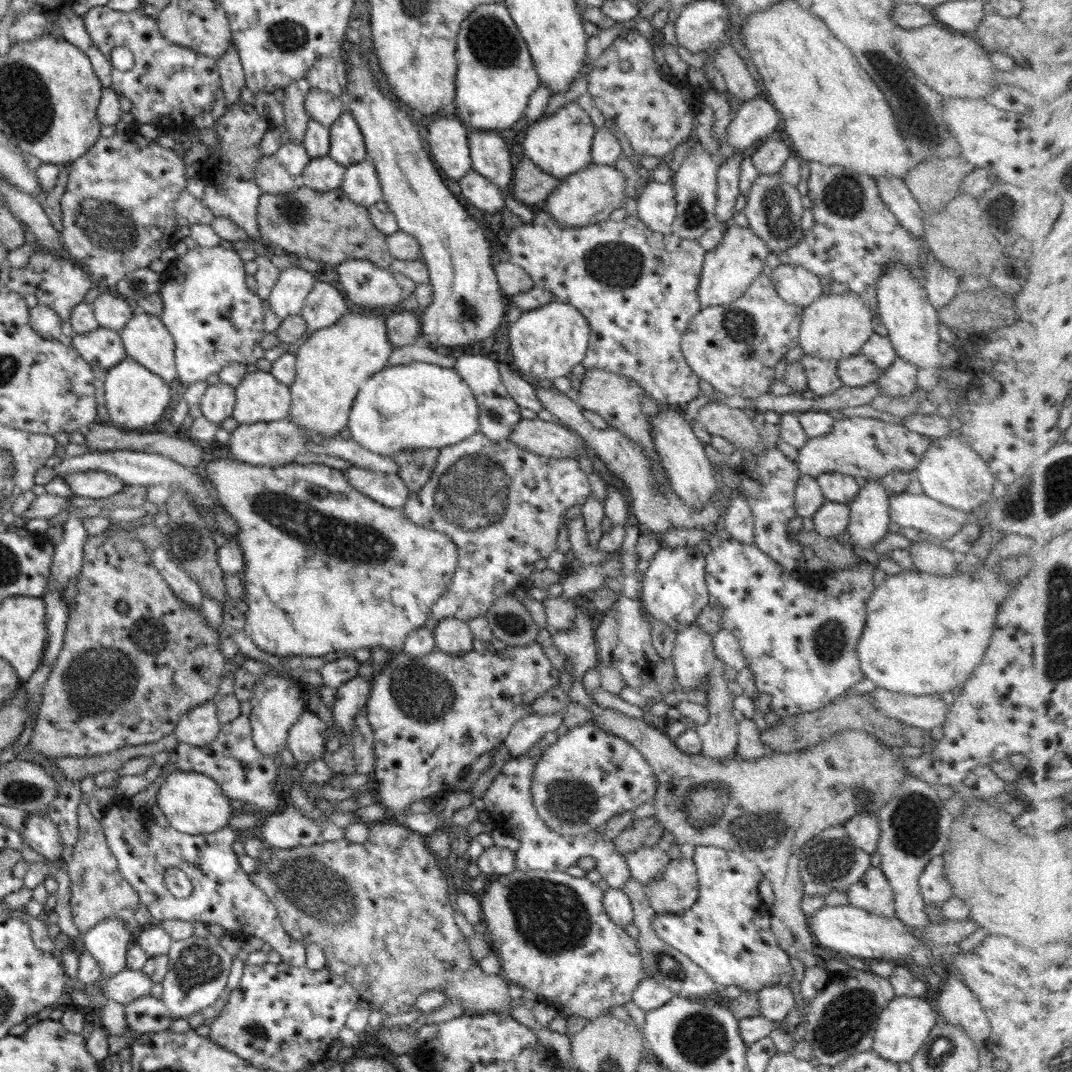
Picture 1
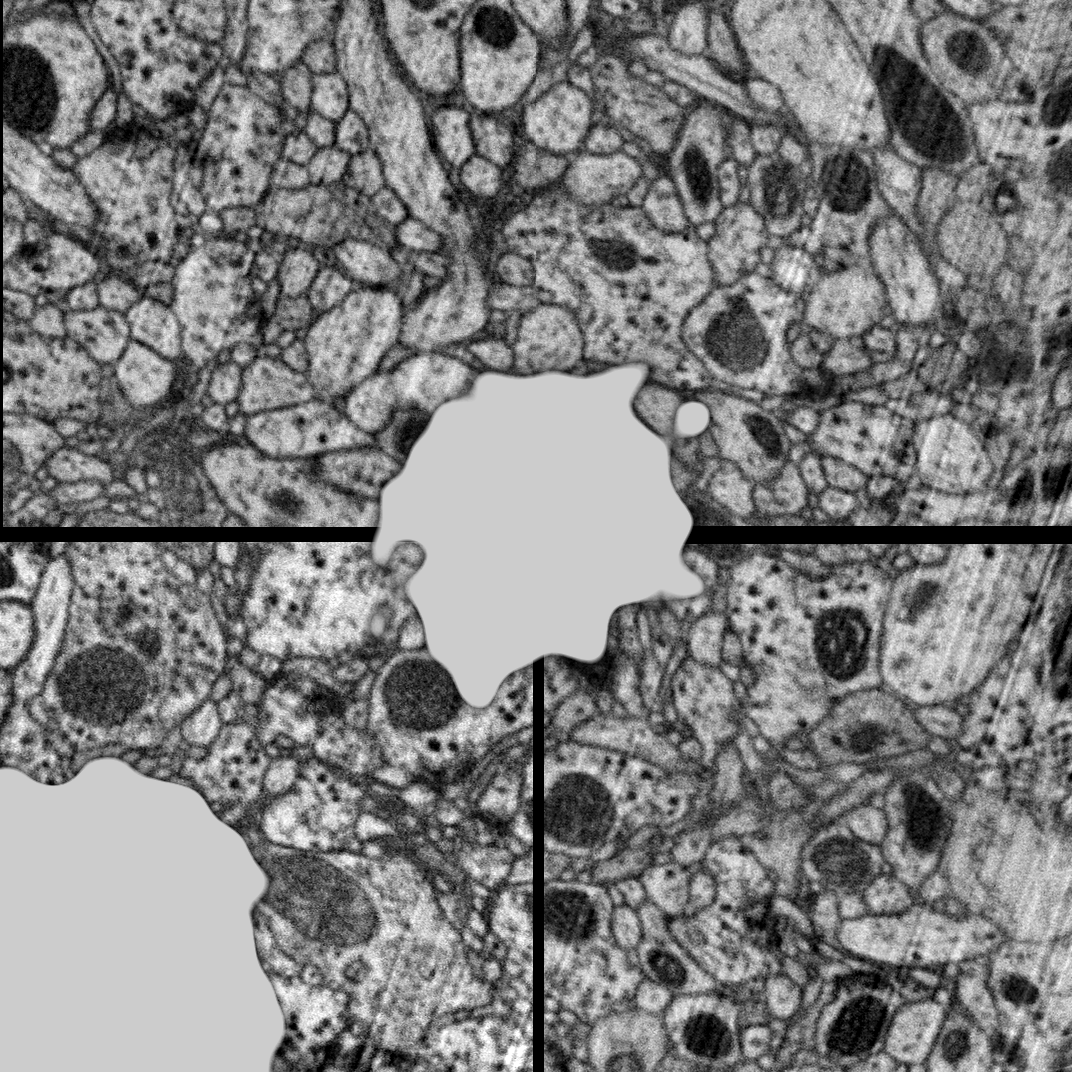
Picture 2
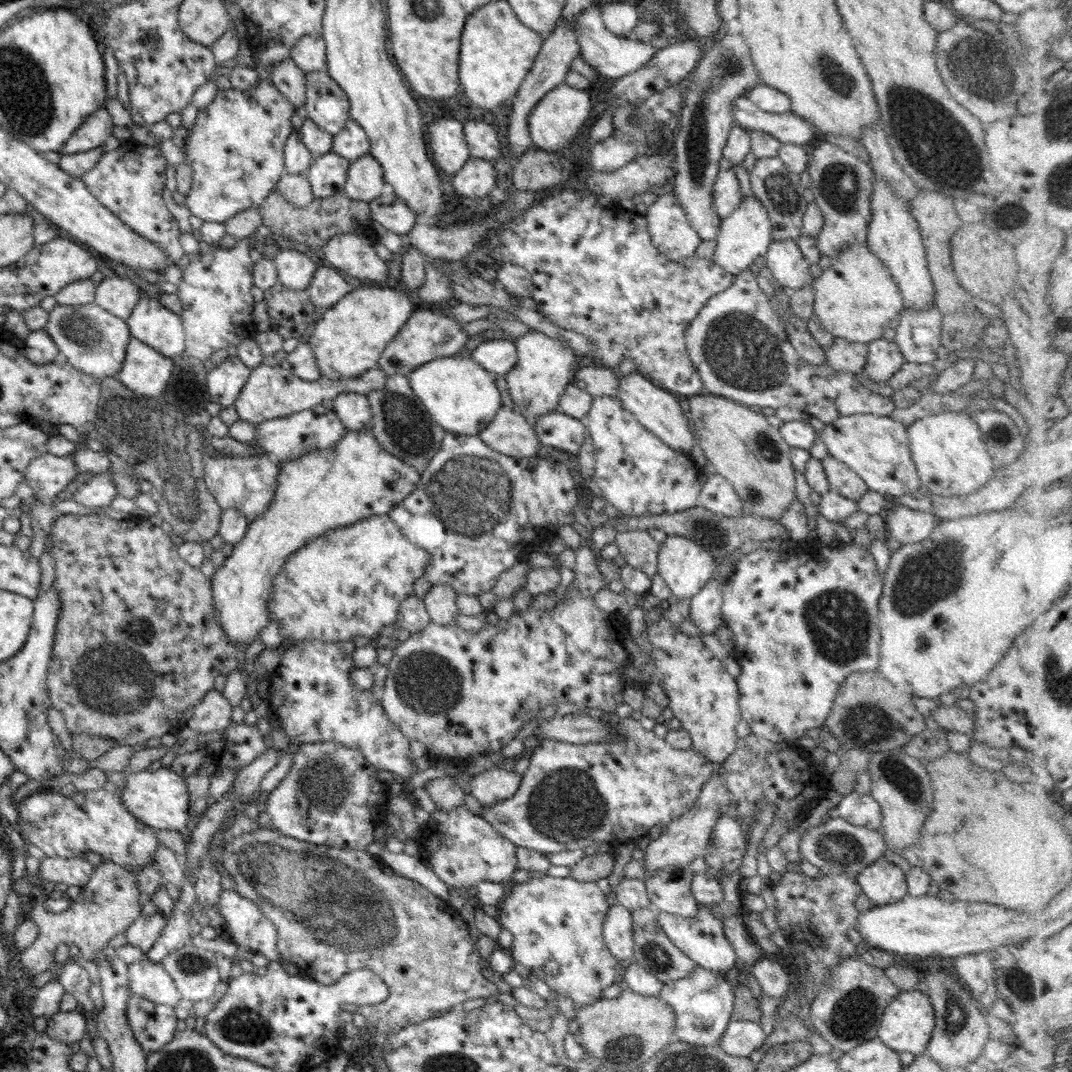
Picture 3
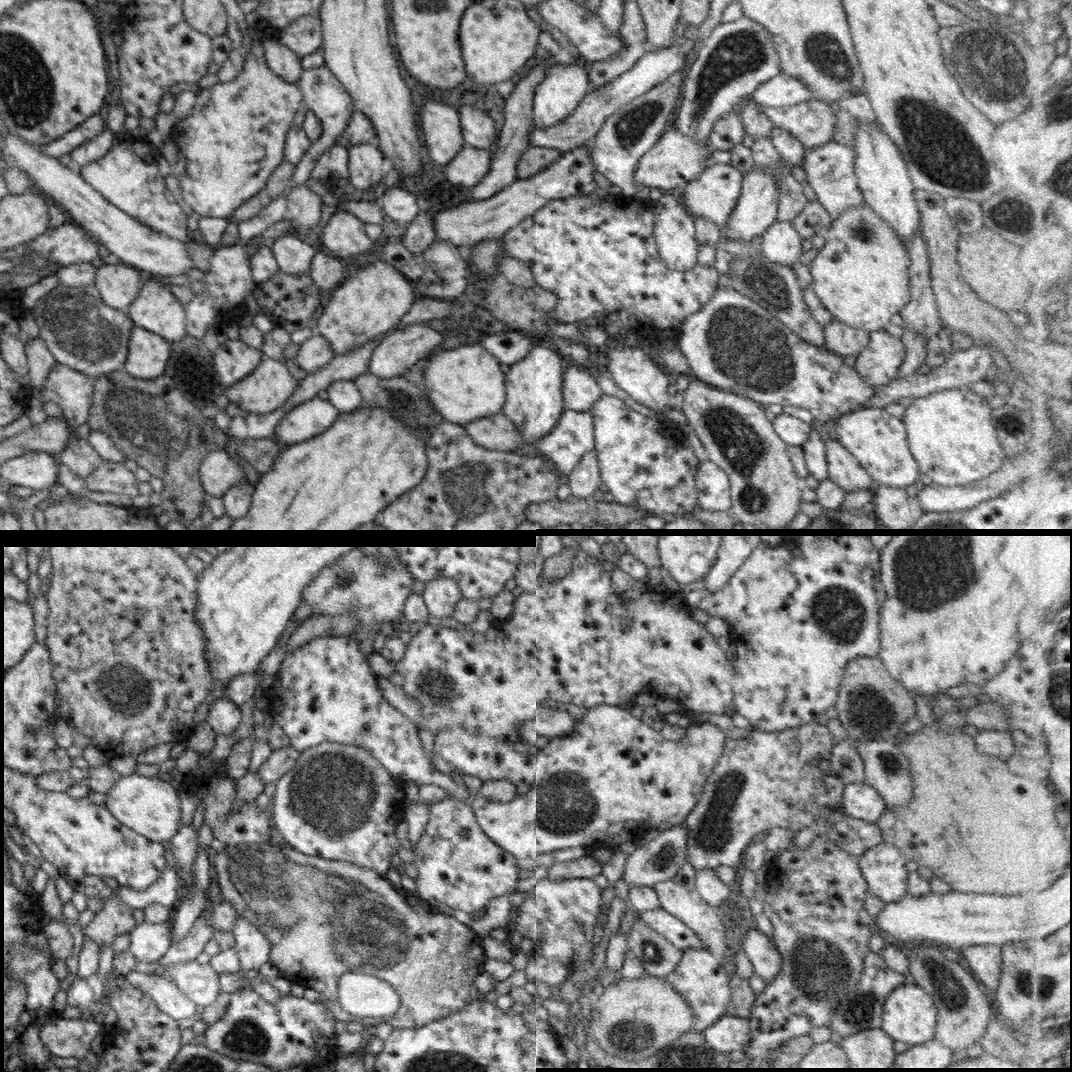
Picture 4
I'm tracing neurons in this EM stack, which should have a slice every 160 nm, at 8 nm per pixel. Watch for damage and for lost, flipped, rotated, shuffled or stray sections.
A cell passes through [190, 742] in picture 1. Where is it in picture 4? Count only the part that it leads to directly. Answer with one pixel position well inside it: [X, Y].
[225, 717]

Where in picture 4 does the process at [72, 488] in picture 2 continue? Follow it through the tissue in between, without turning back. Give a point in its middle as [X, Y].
[111, 477]

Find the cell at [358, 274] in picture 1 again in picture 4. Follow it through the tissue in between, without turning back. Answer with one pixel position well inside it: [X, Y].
[345, 236]

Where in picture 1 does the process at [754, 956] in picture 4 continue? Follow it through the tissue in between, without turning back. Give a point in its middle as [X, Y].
[776, 1001]

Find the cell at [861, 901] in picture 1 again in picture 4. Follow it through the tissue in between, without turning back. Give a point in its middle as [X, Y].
[886, 869]

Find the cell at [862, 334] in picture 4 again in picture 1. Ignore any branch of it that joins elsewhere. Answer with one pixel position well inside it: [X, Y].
[859, 371]

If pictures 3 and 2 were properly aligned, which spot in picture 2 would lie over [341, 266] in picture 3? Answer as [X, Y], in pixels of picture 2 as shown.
[344, 257]

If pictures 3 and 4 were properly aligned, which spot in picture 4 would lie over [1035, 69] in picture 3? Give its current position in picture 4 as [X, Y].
[1034, 62]

